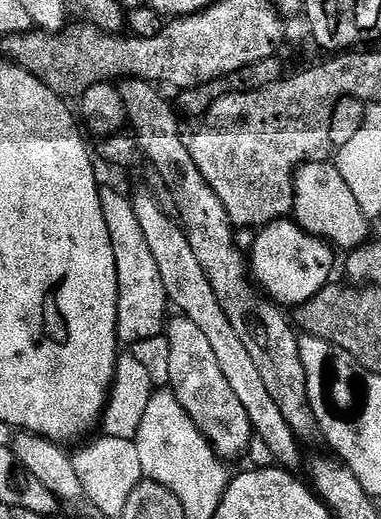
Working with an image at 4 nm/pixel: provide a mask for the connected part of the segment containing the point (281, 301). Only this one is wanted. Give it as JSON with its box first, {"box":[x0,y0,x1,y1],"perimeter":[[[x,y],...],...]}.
{"box":[249,219,336,306],"perimeter":[[[294,219],[274,220],[258,229],[254,236],[251,256],[249,252],[249,272],[254,283],[276,305],[298,306],[309,302],[332,279],[336,253],[326,240],[309,234]]]}

